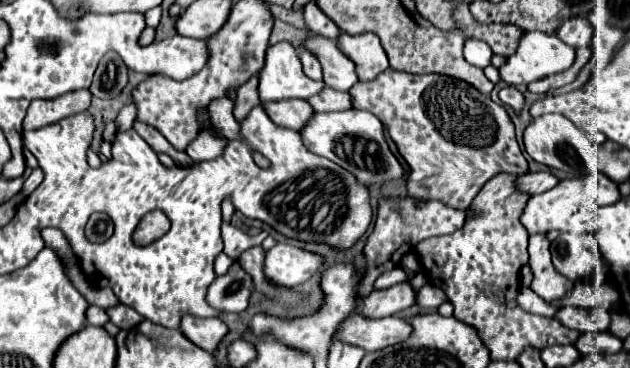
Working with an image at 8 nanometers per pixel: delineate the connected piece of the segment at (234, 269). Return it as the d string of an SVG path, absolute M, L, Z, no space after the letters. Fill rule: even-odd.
M234 262L224 276L216 276L210 284L206 300L218 312L242 312L248 306L250 292L252 278Z

